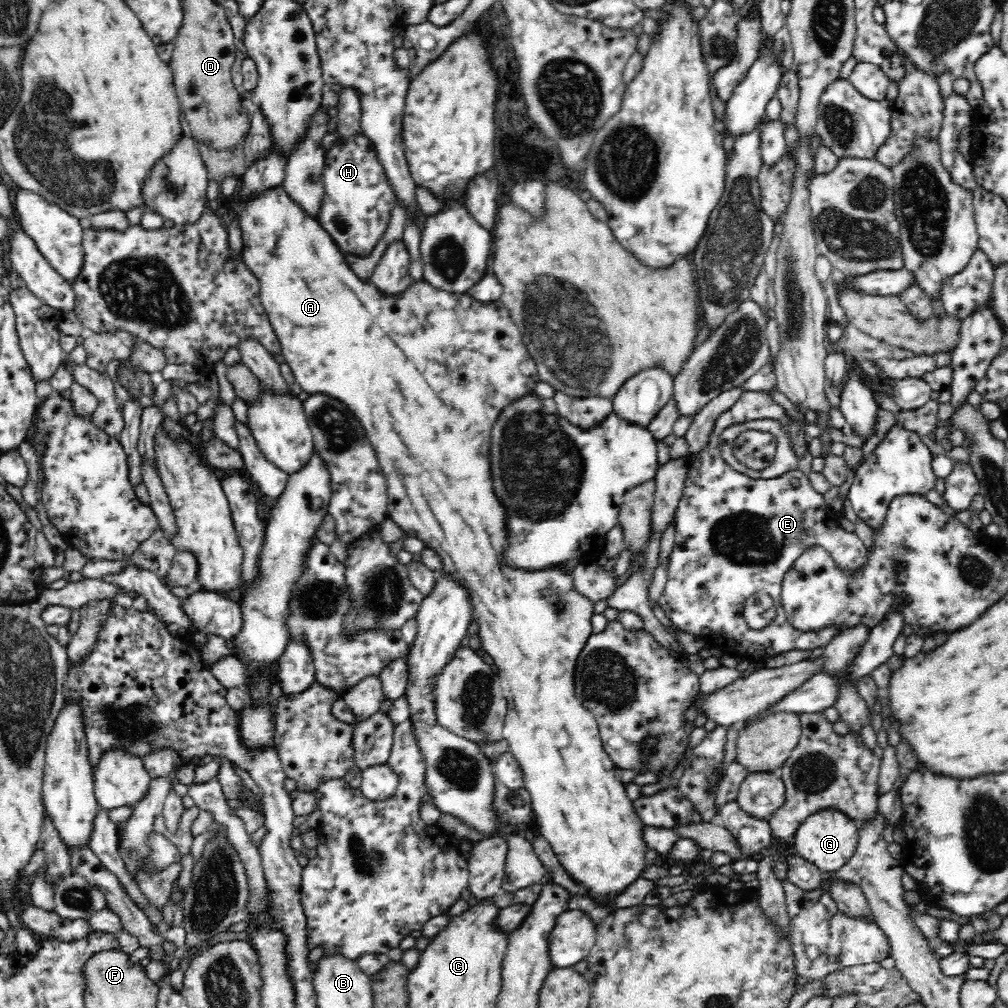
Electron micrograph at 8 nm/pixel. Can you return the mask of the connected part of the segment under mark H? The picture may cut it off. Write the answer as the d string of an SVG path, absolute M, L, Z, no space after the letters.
M358 130L350 138L338 138L325 154L322 203L318 220L347 255L366 257L386 234L397 196L378 158L374 143Z

